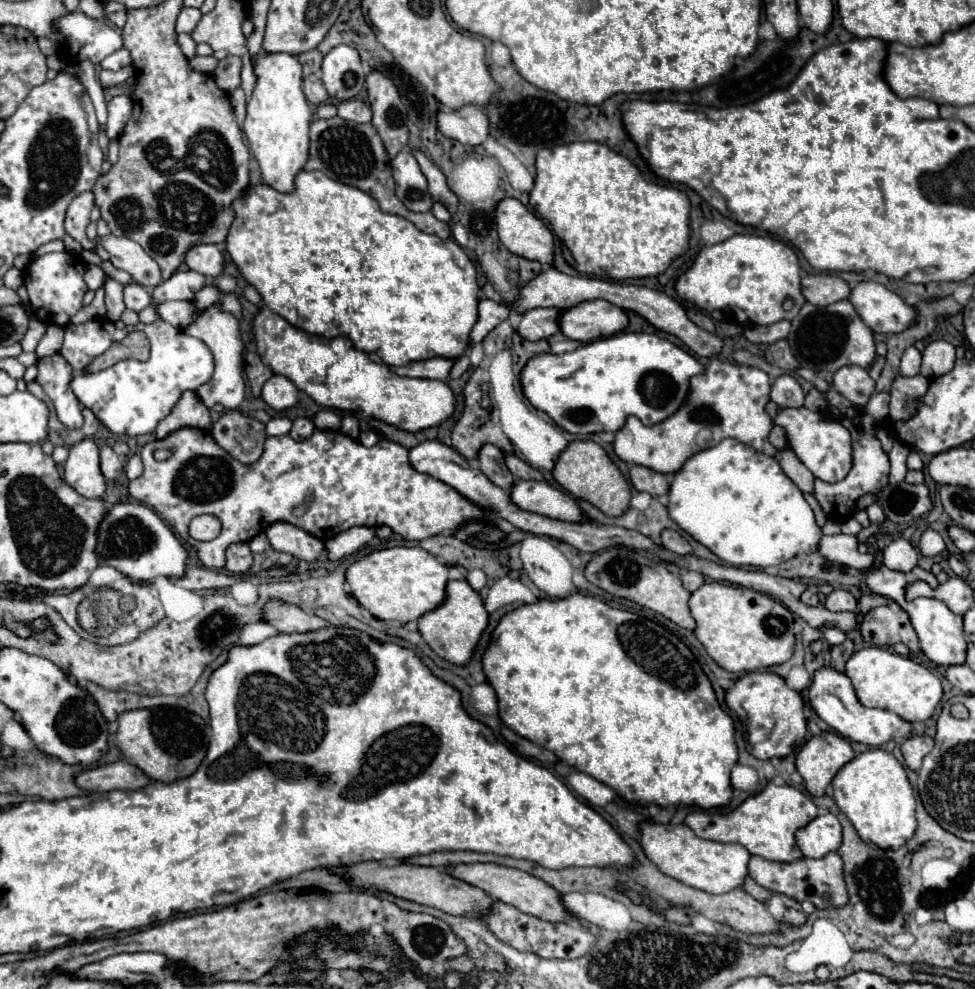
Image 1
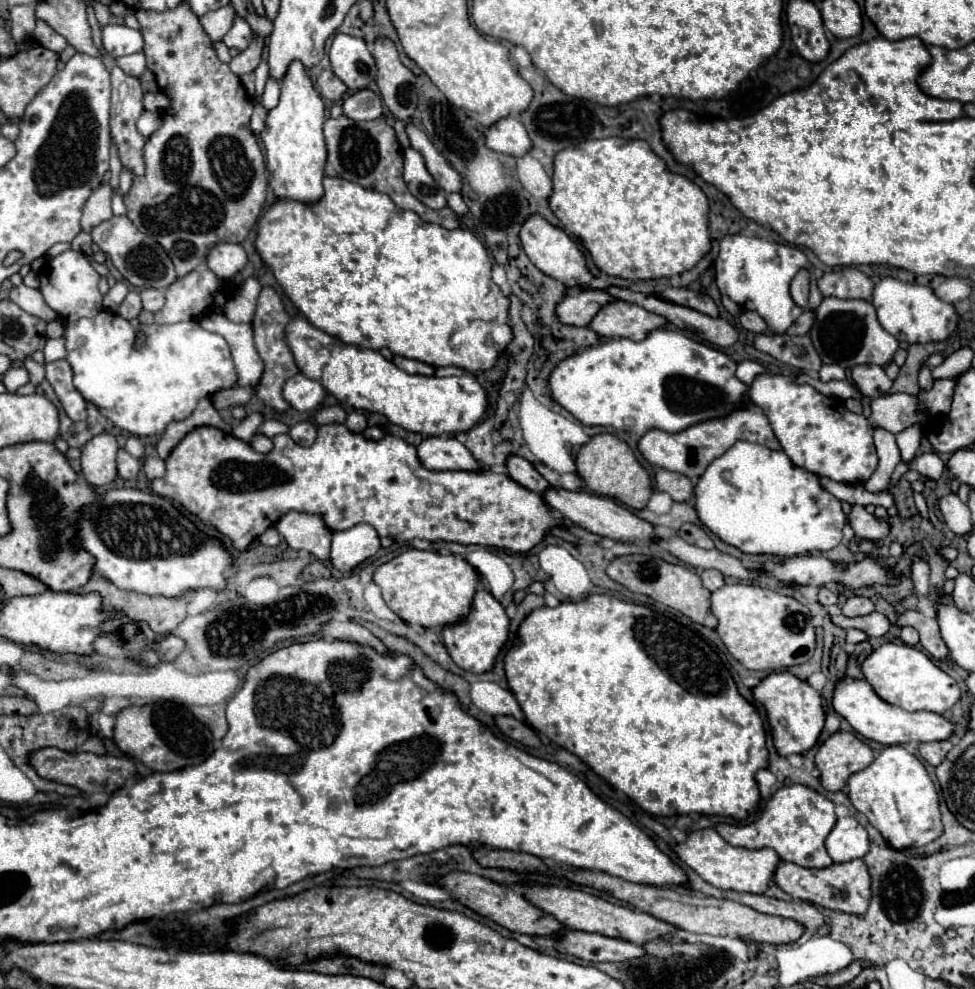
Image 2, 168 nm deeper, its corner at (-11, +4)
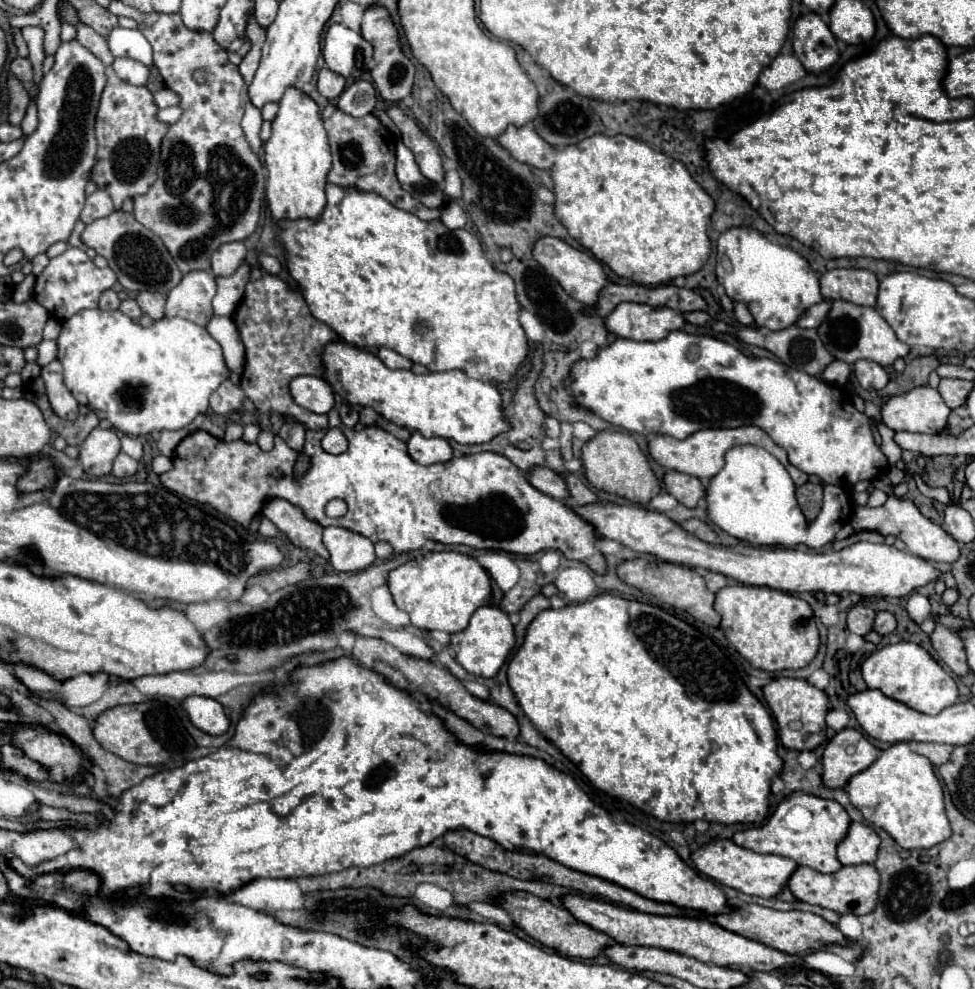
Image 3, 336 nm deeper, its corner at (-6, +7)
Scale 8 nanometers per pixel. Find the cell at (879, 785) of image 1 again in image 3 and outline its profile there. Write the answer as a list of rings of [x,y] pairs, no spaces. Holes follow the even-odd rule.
[[[894,743],[862,773],[854,775],[846,787],[850,803],[862,811],[864,819],[884,829],[904,849],[930,849],[952,837],[944,809],[942,785],[932,763],[914,753],[908,743]]]

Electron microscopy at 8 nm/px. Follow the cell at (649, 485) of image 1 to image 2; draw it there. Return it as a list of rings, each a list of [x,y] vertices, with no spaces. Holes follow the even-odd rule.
[[[657,468],[655,472],[655,486],[661,492],[667,492],[673,500],[685,502],[693,496],[693,480],[679,472],[669,472],[663,468]]]

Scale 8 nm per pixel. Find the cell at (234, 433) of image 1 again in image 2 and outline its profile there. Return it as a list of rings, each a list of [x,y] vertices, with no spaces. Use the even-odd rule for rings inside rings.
[[[253,434],[253,438],[249,440],[249,446],[251,446],[255,452],[267,454],[267,452],[273,448],[273,442],[271,442],[271,438],[267,438],[265,434]]]

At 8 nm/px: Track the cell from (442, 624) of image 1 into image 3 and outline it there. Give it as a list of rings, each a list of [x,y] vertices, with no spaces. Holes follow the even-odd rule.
[[[494,605],[476,609],[476,613],[470,619],[470,625],[464,631],[454,633],[452,643],[450,643],[452,651],[456,653],[456,661],[468,673],[472,673],[476,677],[486,677],[486,679],[492,679],[500,671],[500,667],[506,663],[508,655],[512,653],[514,645],[516,645],[514,627],[508,619],[508,615]]]

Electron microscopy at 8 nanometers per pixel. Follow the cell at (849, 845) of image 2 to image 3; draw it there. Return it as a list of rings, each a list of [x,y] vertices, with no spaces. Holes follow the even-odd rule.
[[[852,823],[846,837],[838,845],[838,859],[842,865],[874,863],[878,857],[880,837],[868,825]]]

